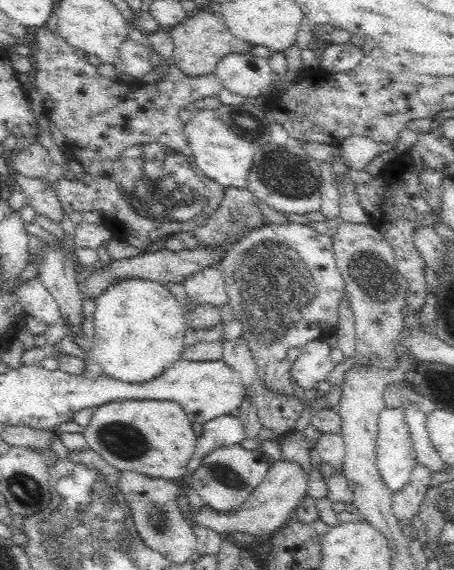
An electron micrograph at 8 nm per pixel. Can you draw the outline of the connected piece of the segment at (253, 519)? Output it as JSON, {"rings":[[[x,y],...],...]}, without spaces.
{"rings":[[[280,459],[271,462],[262,482],[256,486],[256,490],[252,490],[251,496],[235,512],[220,513],[205,504],[200,509],[189,506],[189,512],[183,514],[192,525],[214,530],[220,536],[229,536],[234,532],[254,537],[272,534],[293,518],[293,511],[297,508],[298,502],[302,501],[307,493],[306,484],[307,478],[300,465]]]}

